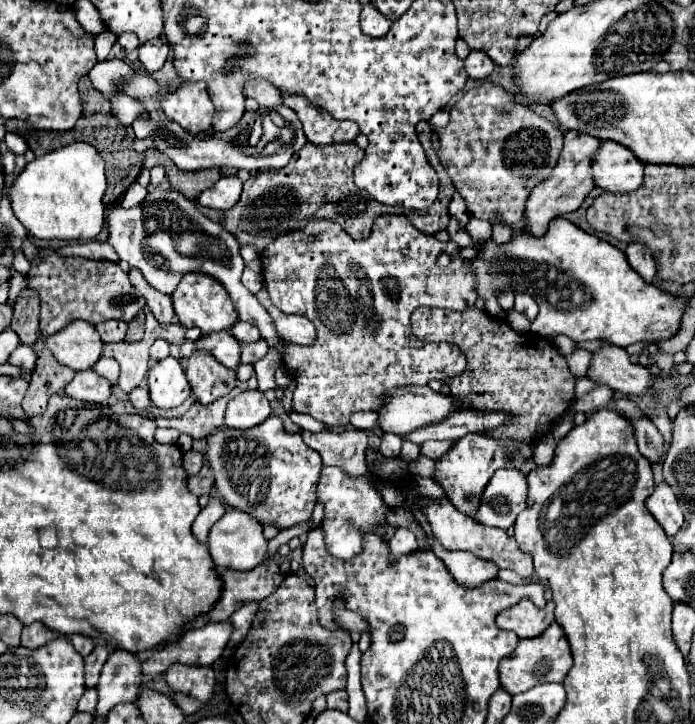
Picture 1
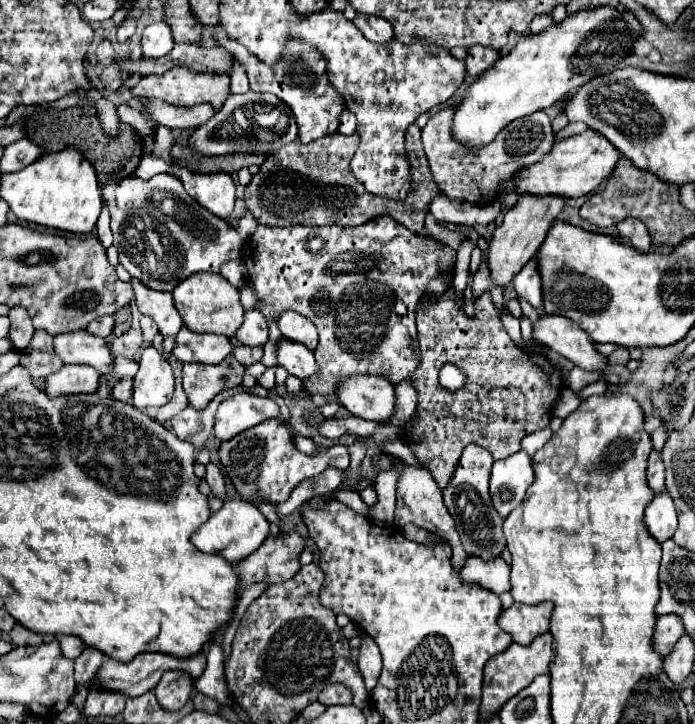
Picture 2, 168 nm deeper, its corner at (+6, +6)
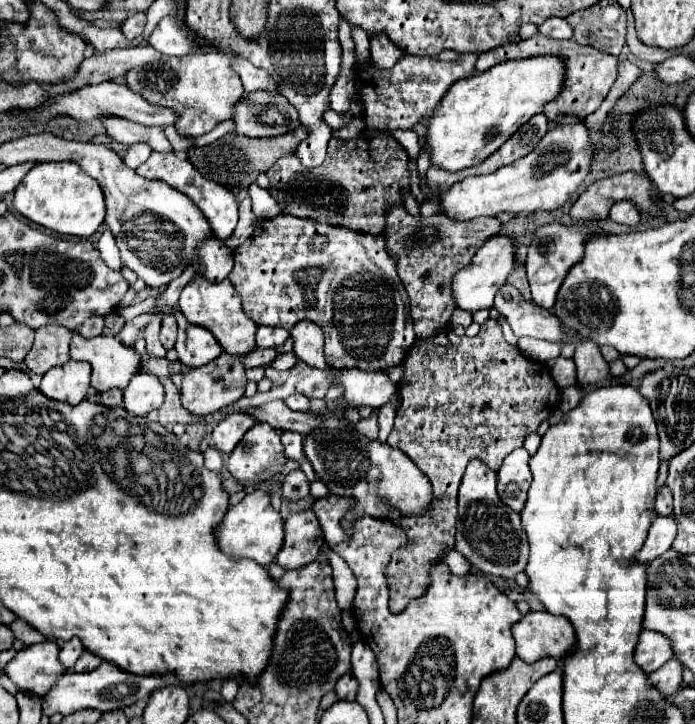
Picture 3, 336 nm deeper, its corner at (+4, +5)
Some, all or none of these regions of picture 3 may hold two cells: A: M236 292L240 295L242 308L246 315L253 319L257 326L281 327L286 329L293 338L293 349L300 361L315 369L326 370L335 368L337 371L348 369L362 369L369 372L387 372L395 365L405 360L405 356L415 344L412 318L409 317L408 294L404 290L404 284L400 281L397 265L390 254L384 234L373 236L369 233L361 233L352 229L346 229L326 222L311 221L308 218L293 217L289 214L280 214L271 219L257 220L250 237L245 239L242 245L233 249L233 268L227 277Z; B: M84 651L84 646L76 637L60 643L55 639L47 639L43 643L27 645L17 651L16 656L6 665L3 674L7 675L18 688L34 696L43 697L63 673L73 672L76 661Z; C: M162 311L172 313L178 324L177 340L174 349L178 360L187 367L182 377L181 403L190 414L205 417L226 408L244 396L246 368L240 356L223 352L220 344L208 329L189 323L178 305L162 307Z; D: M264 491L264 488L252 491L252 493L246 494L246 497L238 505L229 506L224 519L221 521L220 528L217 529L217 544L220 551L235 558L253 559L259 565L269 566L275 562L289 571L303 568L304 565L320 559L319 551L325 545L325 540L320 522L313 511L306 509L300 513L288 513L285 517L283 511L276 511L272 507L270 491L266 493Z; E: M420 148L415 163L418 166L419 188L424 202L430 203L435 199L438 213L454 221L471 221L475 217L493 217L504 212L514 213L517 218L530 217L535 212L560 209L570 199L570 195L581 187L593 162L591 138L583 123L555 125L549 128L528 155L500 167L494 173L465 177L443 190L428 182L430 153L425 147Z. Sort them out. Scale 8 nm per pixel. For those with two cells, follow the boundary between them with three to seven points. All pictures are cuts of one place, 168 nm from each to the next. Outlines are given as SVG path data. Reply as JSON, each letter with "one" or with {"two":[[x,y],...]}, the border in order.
{"A":{"two":[[289,332],[300,320],[306,319],[315,322],[323,331],[323,355],[330,368]]},"B":{"two":[[60,643],[58,659],[66,671]]},"C":{"two":[[223,352],[200,366],[188,368]]},"D":{"two":[[285,517],[283,544],[275,555],[275,561]]},"E":"one"}

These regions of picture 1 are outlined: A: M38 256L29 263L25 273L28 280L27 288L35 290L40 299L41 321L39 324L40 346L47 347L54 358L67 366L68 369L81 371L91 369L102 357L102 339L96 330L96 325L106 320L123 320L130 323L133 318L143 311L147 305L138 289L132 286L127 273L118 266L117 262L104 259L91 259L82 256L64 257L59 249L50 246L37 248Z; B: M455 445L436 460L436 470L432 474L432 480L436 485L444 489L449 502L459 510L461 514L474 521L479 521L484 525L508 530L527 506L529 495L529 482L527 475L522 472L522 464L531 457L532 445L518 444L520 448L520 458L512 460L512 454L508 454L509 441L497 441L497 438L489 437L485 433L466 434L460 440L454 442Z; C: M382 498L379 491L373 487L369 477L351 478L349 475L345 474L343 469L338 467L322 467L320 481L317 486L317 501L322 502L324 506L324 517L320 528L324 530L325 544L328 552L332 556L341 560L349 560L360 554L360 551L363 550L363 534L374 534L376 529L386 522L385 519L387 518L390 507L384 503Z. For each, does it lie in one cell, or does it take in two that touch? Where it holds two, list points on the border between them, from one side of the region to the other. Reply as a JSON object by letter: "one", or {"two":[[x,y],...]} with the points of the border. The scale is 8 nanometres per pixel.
{"A":{"two":[[95,326],[83,319],[76,319],[55,333],[40,336]]},"B":{"two":[[519,468],[501,467],[491,476],[480,498],[476,512],[477,520]]},"C":"one"}

